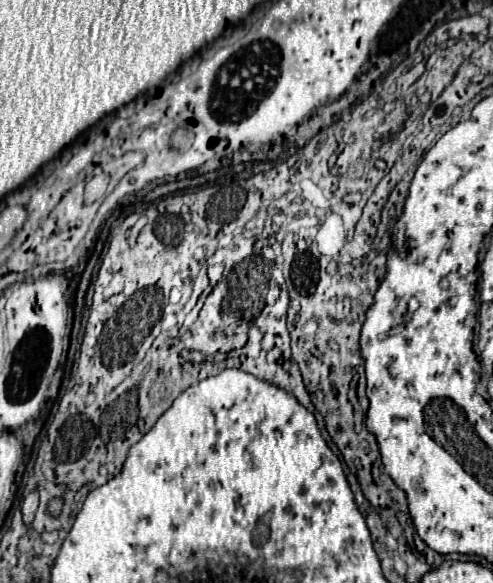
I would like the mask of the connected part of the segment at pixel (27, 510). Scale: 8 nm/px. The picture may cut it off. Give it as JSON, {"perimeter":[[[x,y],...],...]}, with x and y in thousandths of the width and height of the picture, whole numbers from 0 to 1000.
{"perimeter":[[[65,844],[49,854],[49,864],[45,864],[45,892],[49,892],[53,902],[65,899],[73,871],[77,871],[77,844]]]}

